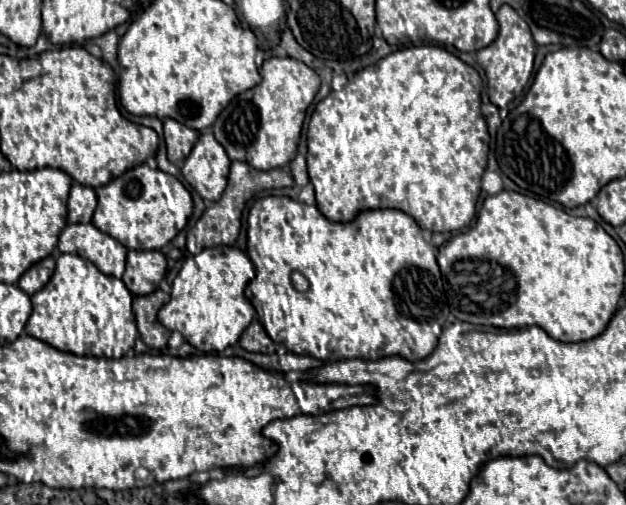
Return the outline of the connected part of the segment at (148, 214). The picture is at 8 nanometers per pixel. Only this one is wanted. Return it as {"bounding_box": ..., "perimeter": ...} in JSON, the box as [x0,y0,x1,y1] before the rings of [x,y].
{"bounding_box":[92,164,192,250],"perimeter":[[[138,164],[110,180],[106,186],[100,186],[96,196],[98,206],[92,218],[94,226],[112,238],[118,238],[118,242],[132,250],[160,250],[178,234],[176,224],[184,222],[186,226],[192,214],[192,196],[184,184],[162,170],[148,168],[146,164]]]}

